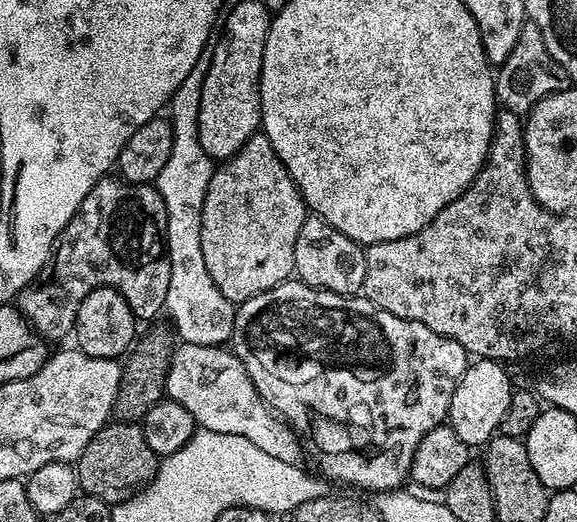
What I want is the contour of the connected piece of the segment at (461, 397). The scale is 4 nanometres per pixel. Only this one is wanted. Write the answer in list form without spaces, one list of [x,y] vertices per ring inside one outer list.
[[[494,359],[469,362],[466,373],[462,373],[458,381],[458,389],[454,389],[446,423],[470,449],[488,443],[499,432],[502,417],[510,406],[513,389],[507,380],[504,366],[503,362]]]

